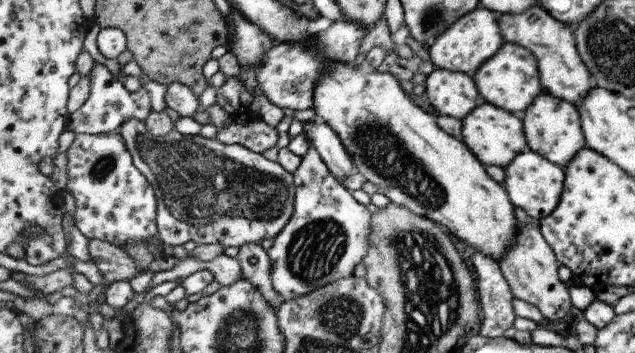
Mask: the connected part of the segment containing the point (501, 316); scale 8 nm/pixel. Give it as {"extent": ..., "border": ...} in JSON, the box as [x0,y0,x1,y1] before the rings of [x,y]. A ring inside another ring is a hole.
{"extent":[472,253,515,337],"border":[[[482,253],[472,254],[472,264],[479,276],[480,302],[484,305],[484,322],[481,324],[483,337],[503,337],[506,330],[512,332],[512,321],[515,318],[512,308],[512,289],[501,269],[501,264],[492,257]]]}

